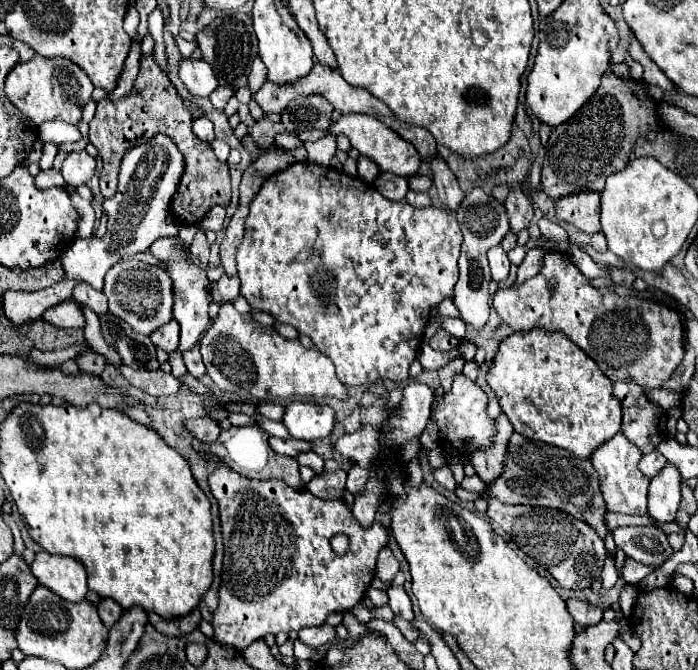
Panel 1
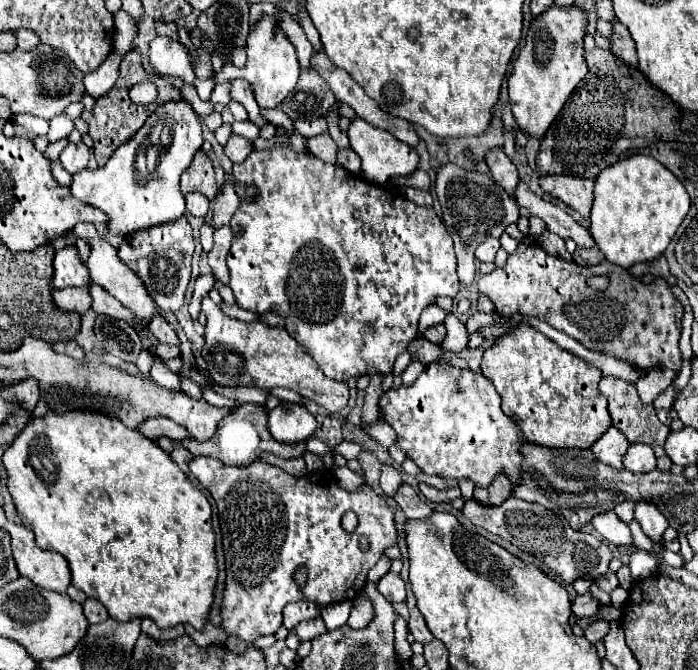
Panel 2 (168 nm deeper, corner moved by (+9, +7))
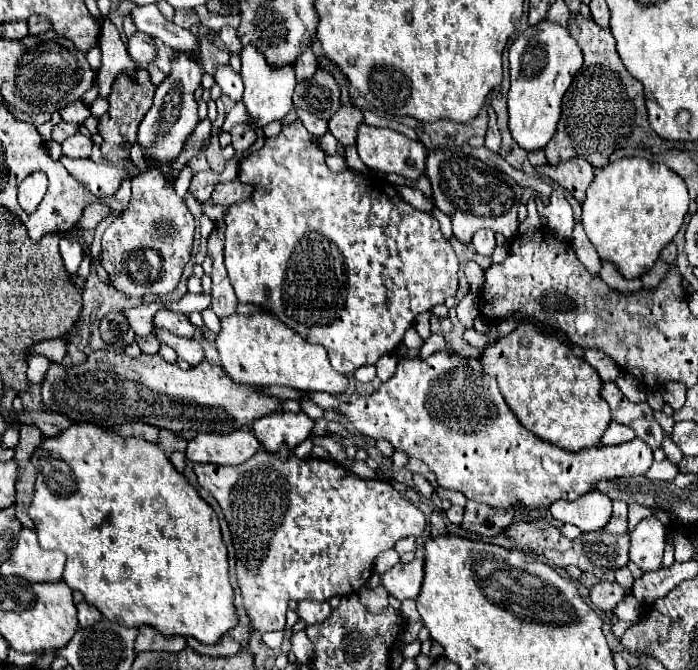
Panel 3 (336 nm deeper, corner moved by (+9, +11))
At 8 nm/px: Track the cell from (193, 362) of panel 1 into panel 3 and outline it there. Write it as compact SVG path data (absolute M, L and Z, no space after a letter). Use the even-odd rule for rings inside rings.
M148 334L146 338L136 336L136 344L142 348L144 354L158 354L158 350L160 350L160 342L156 340L154 334Z

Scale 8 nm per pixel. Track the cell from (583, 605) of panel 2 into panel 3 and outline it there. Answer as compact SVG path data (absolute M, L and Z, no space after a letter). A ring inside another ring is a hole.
M596 582L590 588L590 602L594 604L594 608L602 610L602 612L612 612L614 606L624 598L626 590L622 586L618 586L616 582Z

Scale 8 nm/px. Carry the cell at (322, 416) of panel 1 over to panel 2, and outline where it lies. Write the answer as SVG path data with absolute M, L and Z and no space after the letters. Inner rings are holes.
M284 402L268 412L268 432L276 442L306 442L316 432L316 418L298 404Z

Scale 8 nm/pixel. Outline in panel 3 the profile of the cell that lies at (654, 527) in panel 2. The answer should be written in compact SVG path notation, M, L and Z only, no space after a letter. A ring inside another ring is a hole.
M654 516L644 518L630 534L630 560L644 572L658 570L662 566L664 546L666 546L666 526Z

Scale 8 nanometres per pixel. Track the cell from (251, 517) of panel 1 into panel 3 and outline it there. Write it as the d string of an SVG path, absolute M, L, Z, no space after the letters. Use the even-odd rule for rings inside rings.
M258 452L254 458L250 458L244 464L238 466L218 466L218 464L194 464L194 474L198 476L198 484L208 490L220 504L226 522L230 526L232 532L232 544L236 550L236 578L238 578L238 586L242 592L242 600L244 600L244 608L246 608L246 616L250 620L252 632L264 634L264 632L272 632L272 630L282 630L286 624L286 610L288 610L288 602L290 600L314 600L314 602L324 602L332 596L350 596L354 592L358 592L360 588L368 586L368 580L372 576L372 562L374 558L384 552L394 548L394 544L400 538L408 538L408 536L420 536L426 524L424 514L406 498L402 496L398 490L394 490L388 482L380 482L380 480L364 480L358 478L356 474L348 472L342 464L334 462L334 460L318 460L318 458L308 458L308 460L298 460L294 454L290 454L288 462L280 462L276 458L276 454L270 452Z

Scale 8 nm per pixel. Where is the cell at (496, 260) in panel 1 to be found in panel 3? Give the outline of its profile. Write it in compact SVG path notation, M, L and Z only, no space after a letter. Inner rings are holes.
M478 230L472 238L472 244L476 248L478 254L482 256L492 256L494 248L496 248L496 238L494 238L494 232L490 230Z

